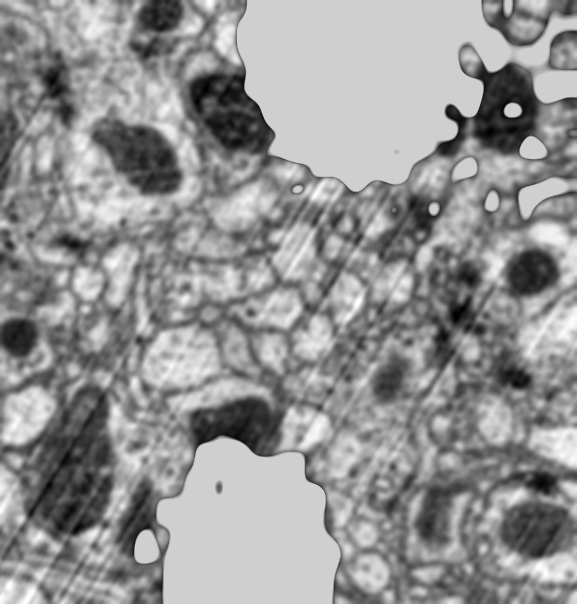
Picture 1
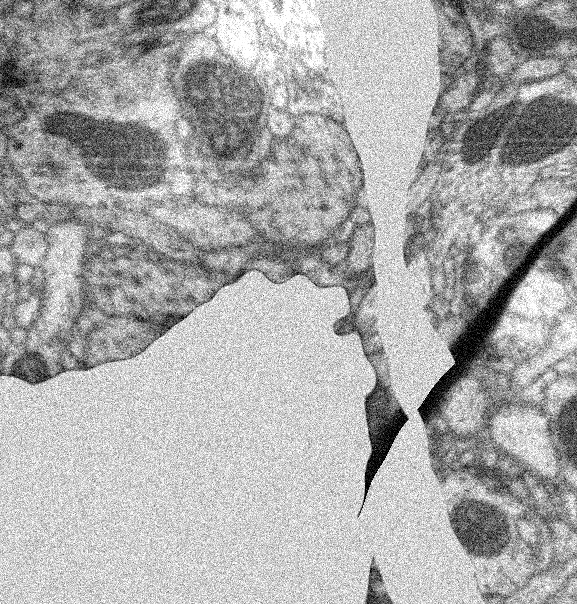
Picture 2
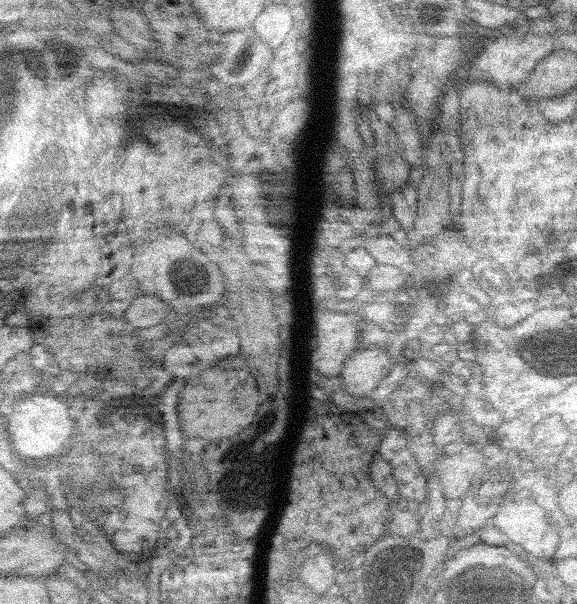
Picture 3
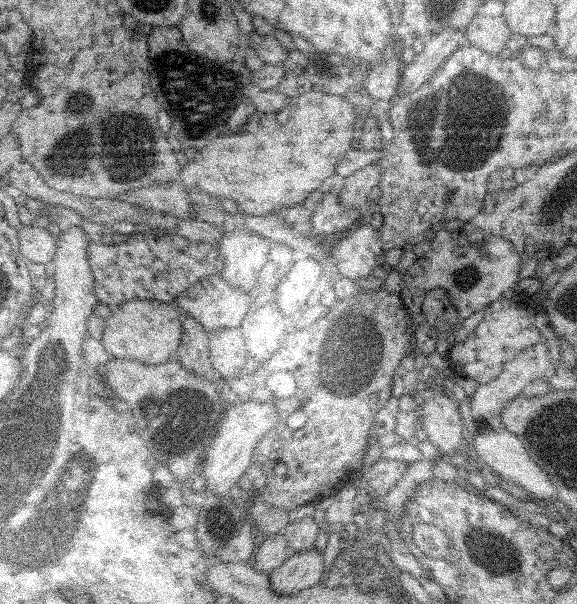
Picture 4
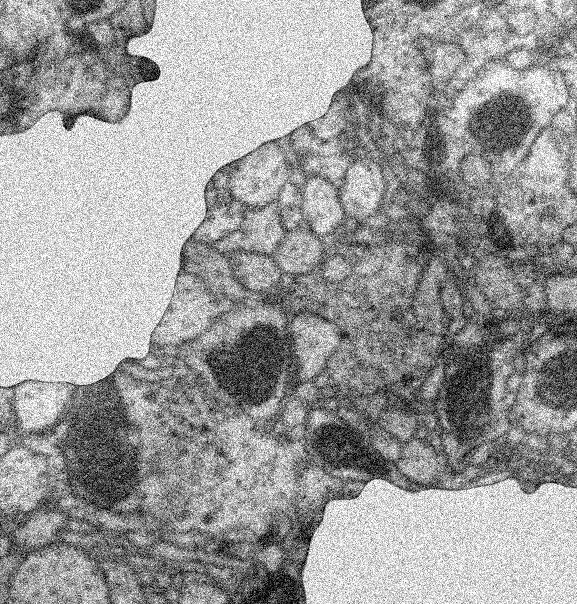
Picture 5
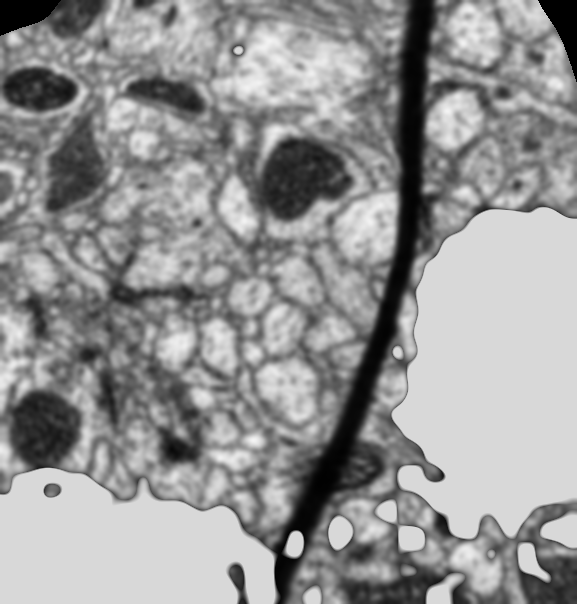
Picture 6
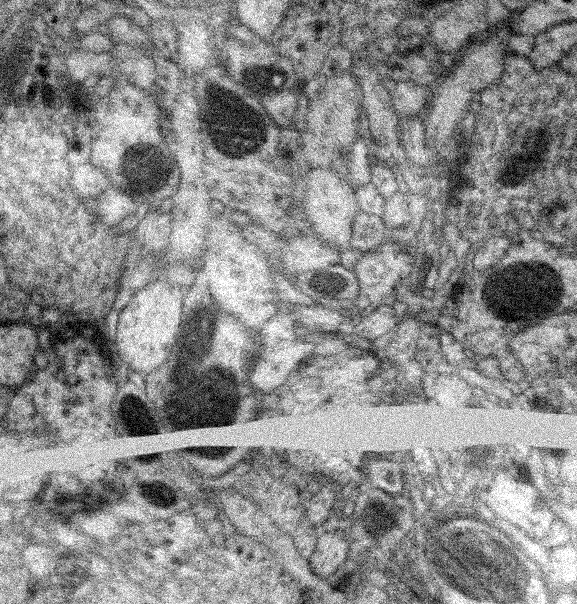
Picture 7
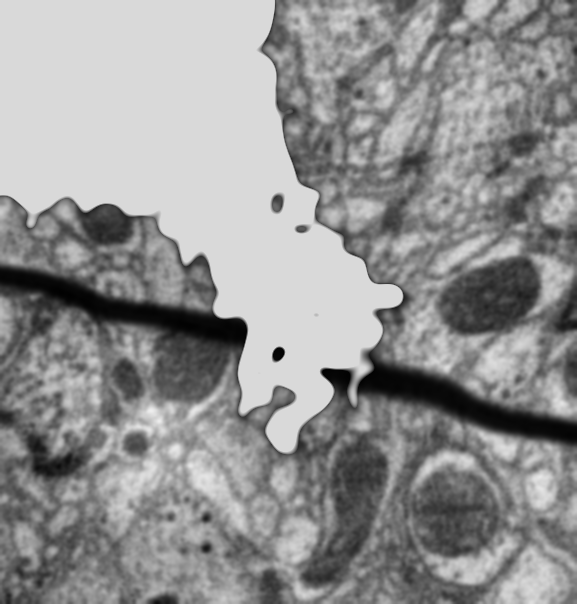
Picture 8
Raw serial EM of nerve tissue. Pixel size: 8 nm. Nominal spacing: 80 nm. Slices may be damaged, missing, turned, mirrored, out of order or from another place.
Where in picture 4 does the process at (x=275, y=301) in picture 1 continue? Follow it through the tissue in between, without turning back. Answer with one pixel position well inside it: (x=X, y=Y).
(x=216, y=303)

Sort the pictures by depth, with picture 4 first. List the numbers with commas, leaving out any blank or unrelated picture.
4, 2, 1, 5, 6, 3, 8, 7

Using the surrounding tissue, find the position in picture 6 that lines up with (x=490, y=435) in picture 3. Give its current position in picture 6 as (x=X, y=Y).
(x=36, y=314)

